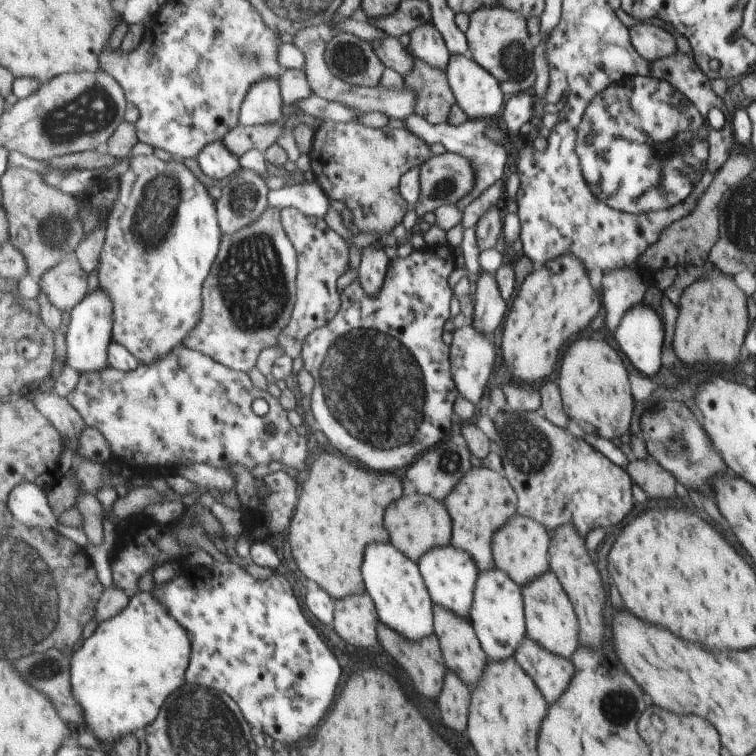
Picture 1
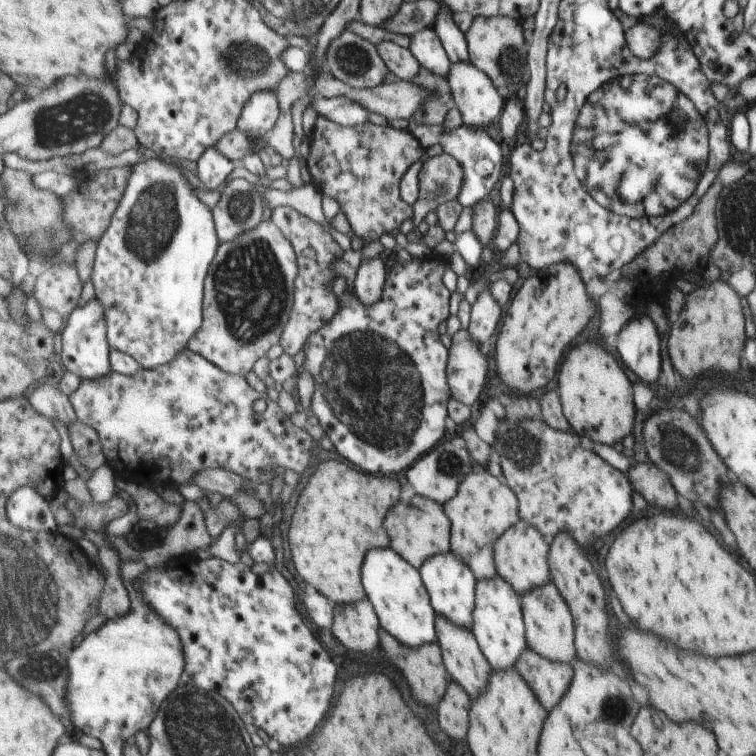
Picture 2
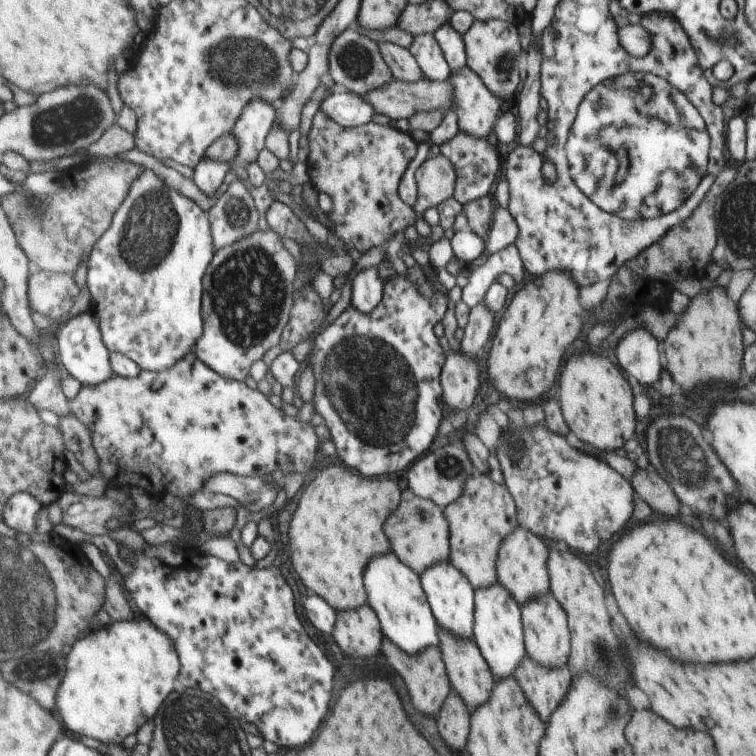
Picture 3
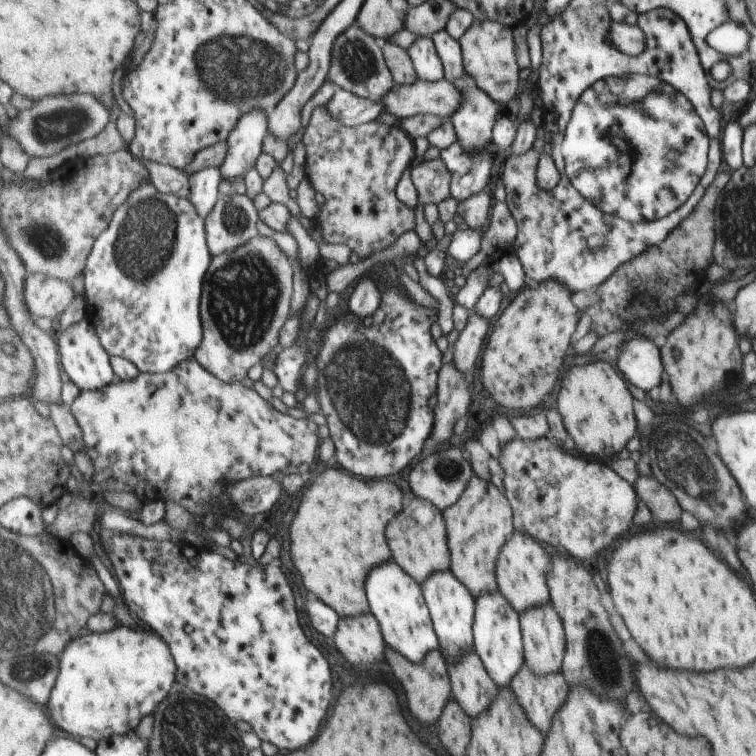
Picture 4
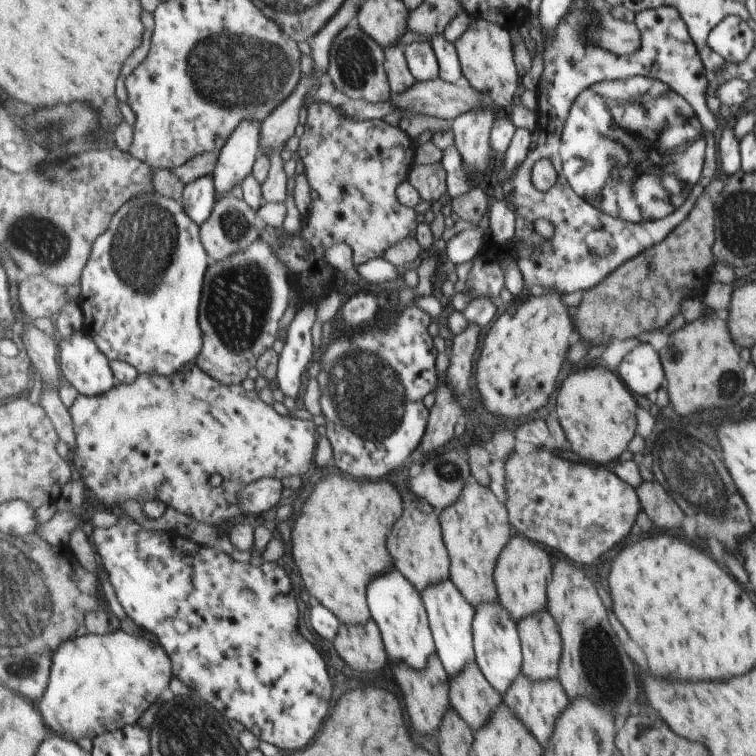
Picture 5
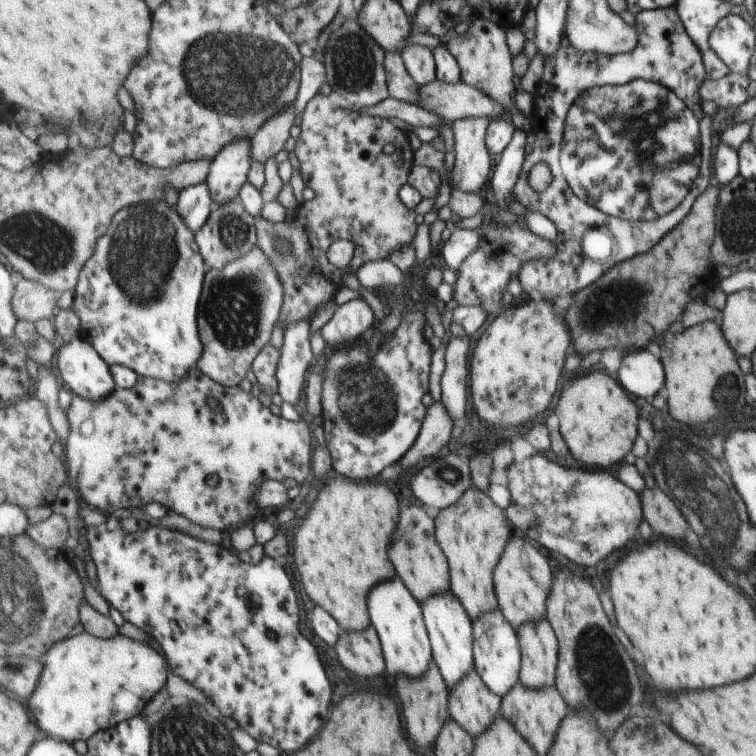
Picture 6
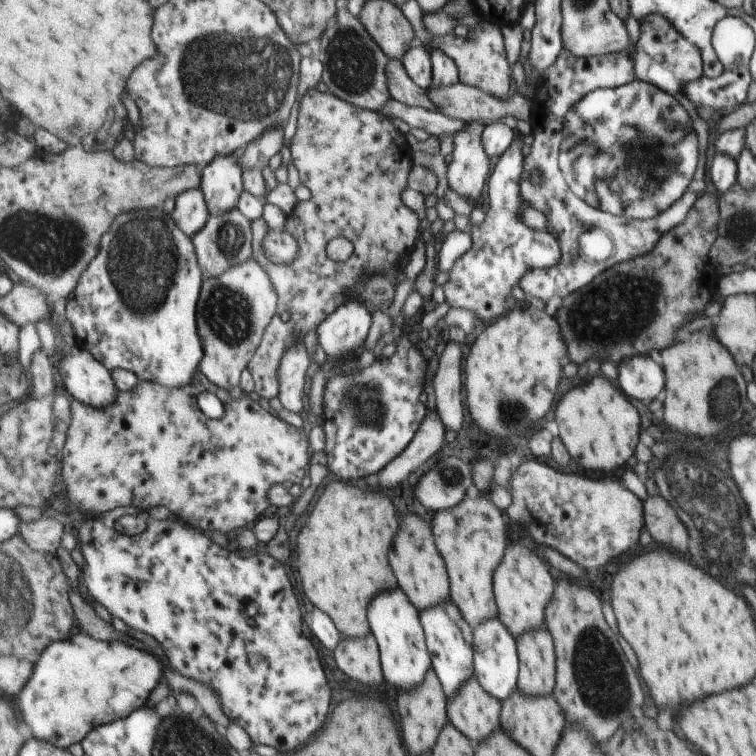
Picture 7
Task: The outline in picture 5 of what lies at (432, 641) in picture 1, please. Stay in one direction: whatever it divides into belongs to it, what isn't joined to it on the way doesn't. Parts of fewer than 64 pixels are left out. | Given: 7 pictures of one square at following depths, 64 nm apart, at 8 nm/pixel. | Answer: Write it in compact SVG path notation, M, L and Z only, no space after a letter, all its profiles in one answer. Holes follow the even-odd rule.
M433 654L433 662L429 662L429 666L425 666L421 670L407 668L403 662L390 662L389 665L393 678L395 678L395 684L401 692L401 698L405 702L405 712L409 716L413 730L419 734L433 732L439 726L439 722L443 721L445 710L449 706L447 704L447 674L445 674L437 654Z

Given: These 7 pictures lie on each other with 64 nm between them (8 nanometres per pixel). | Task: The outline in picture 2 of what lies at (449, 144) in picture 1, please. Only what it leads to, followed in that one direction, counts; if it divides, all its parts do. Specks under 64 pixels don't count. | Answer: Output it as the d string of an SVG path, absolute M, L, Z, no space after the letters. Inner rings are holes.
M409 120L404 125L421 146L429 147L437 144L442 153L451 156L459 164L462 171L462 182L455 200L461 207L471 207L488 196L501 174L503 154L500 150L501 145L495 144L489 138L485 127L470 128L462 124L455 130L443 132L441 125L424 126L416 124L413 120Z

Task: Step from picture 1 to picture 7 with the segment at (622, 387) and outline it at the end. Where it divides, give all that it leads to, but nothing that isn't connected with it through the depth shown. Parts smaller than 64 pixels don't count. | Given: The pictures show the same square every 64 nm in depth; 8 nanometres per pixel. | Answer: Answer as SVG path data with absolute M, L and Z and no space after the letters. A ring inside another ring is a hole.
M595 376L563 395L553 412L553 419L565 451L583 472L609 474L621 468L635 450L639 416L629 400L625 400L625 396L621 396L603 376Z

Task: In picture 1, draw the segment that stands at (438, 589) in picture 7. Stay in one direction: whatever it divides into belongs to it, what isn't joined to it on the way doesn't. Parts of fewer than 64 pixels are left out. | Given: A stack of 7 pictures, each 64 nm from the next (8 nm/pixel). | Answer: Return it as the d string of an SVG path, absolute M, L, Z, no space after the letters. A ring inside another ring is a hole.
M400 473L403 482L403 496L389 502L383 512L383 526L389 534L388 541L407 558L417 563L421 554L437 546L450 544L451 520L442 501L431 496L417 494L412 483Z

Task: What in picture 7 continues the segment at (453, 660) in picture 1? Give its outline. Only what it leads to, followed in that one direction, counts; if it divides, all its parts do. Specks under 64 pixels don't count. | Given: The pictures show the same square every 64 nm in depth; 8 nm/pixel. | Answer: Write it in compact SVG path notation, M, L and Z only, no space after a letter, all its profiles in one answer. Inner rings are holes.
M474 677L449 699L449 724L473 746L485 741L500 727L500 702L486 694Z

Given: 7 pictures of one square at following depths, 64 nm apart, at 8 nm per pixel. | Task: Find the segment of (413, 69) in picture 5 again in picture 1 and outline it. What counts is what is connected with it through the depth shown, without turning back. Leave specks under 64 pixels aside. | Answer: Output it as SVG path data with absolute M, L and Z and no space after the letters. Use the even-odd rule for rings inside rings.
M429 23L415 28L409 35L408 50L415 59L424 61L429 67L446 71L449 54L439 32Z

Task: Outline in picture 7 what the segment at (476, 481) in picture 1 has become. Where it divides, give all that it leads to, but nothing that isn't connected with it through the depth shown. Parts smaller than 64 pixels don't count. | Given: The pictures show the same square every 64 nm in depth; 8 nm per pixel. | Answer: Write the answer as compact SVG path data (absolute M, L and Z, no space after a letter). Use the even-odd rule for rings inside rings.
M473 492L456 506L437 511L432 520L433 543L444 563L450 602L464 622L473 628L499 616L491 594L491 574L499 565L505 548L505 522L501 512L485 494Z

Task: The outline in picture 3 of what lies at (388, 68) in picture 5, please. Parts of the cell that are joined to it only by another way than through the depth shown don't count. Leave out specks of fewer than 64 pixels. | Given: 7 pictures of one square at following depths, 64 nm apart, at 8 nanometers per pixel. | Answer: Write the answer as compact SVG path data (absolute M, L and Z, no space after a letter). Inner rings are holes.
M384 41L378 43L378 50L383 62L389 70L394 80L405 83L413 83L422 79L422 74L407 49L400 48Z

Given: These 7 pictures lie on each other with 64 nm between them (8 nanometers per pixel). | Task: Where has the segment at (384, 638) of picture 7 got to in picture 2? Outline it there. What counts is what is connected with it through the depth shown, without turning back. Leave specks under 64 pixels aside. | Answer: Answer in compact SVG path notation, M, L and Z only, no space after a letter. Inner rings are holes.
M391 547L373 549L365 560L366 600L375 608L380 629L406 648L417 649L436 642L434 630L435 614L428 602L418 570L404 562Z

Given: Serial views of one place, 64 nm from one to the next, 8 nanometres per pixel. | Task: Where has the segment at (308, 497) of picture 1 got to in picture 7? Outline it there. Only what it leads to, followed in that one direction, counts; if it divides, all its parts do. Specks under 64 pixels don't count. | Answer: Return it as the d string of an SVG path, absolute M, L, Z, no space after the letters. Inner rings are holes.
M329 482L313 514L297 536L297 567L305 595L324 611L341 638L369 634L366 609L380 593L397 587L387 564L393 532L397 528L391 502L373 490L359 490L351 482Z

